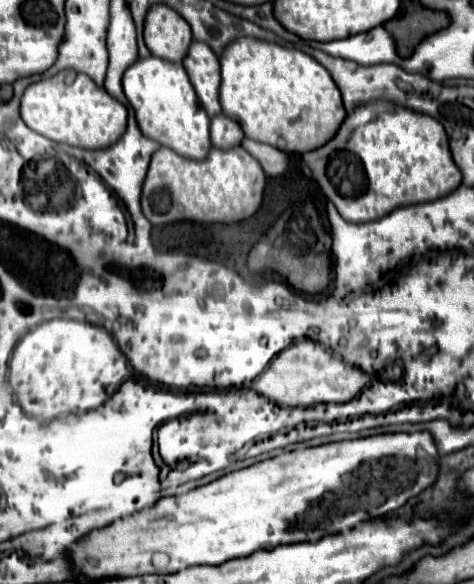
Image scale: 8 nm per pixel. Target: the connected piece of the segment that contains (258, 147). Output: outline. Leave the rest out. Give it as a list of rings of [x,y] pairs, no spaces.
[[[244,138],[242,140],[242,148],[246,152],[250,152],[260,162],[262,170],[268,176],[282,176],[286,172],[286,168],[288,168],[288,156],[282,150],[274,148],[274,146],[268,146],[268,144]]]

